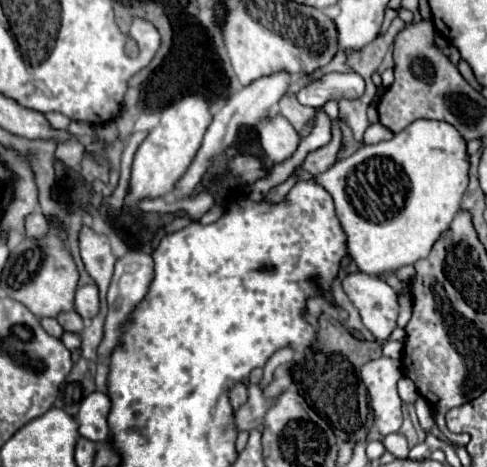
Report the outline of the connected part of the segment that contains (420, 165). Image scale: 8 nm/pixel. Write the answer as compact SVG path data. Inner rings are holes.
M416 119L388 141L362 145L354 155L336 161L328 171L318 175L318 183L332 195L336 215L348 237L348 251L358 269L368 275L390 273L402 265L424 259L434 241L446 231L460 209L462 195L468 187L468 151L466 141L456 127L436 119Z

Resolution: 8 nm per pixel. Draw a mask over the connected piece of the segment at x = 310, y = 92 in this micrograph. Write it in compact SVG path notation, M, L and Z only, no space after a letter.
M328 73L298 93L302 105L320 109L330 99L358 99L364 95L364 79L358 73Z

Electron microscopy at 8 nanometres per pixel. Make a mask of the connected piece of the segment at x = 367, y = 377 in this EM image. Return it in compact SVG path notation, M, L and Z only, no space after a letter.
M380 357L362 367L362 381L370 393L374 409L374 427L386 437L402 425L402 401L398 397L398 379L402 377L400 361Z

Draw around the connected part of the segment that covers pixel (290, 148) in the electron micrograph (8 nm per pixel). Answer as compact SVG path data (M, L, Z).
M272 115L260 131L260 143L274 165L290 159L290 155L296 153L300 139L298 131L282 115Z

